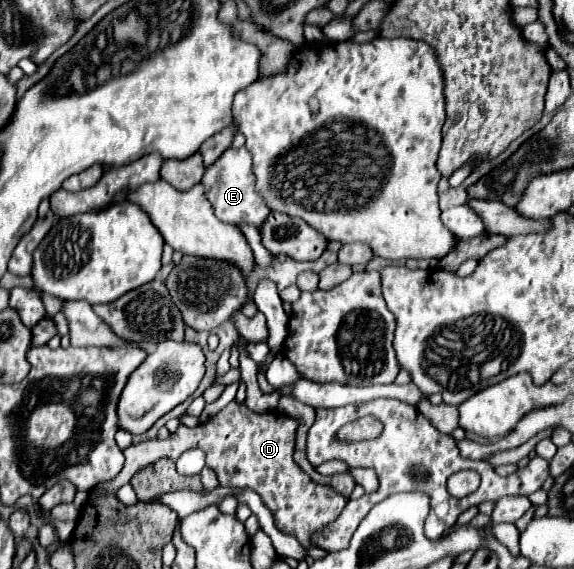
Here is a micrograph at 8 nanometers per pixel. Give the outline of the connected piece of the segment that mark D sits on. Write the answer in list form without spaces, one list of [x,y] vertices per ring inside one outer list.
[[[233,400],[227,408],[223,408],[219,414],[215,414],[211,420],[207,420],[203,426],[197,426],[195,430],[179,426],[179,430],[171,434],[167,440],[155,438],[125,448],[123,450],[125,466],[119,472],[119,478],[115,478],[115,482],[101,482],[99,490],[105,490],[107,494],[115,494],[115,486],[127,484],[135,476],[135,472],[157,462],[159,458],[177,460],[185,450],[201,448],[207,456],[205,464],[211,470],[215,470],[215,474],[219,470],[221,486],[255,490],[261,496],[263,504],[271,510],[275,518],[275,526],[281,532],[295,536],[309,550],[311,534],[331,524],[341,514],[347,500],[343,500],[331,488],[311,482],[311,478],[295,464],[293,454],[297,426],[299,426],[297,420],[281,412],[258,414],[249,410],[245,404],[237,404]]]

